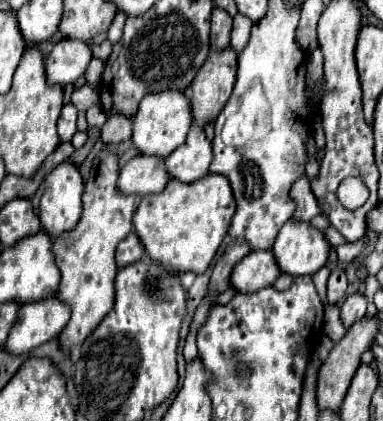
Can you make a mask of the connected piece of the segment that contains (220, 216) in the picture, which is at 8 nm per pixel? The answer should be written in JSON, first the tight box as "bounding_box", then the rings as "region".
{"bounding_box":[134,174,234,274],"region":[[[206,174],[190,184],[172,178],[160,194],[148,194],[140,200],[134,214],[134,230],[154,262],[174,272],[192,270],[194,274],[202,274],[222,244],[234,212],[234,194],[228,178],[222,174]]]}

